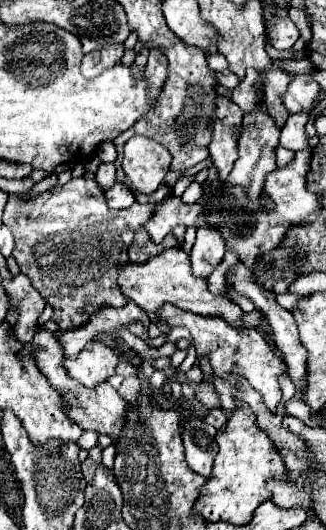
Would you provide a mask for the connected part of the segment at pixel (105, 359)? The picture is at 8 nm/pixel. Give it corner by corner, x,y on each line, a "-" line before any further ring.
90,341
76,359
64,359
64,369
84,387
94,387
96,383
106,381
110,375
114,375
118,361
120,357
114,349
100,341

